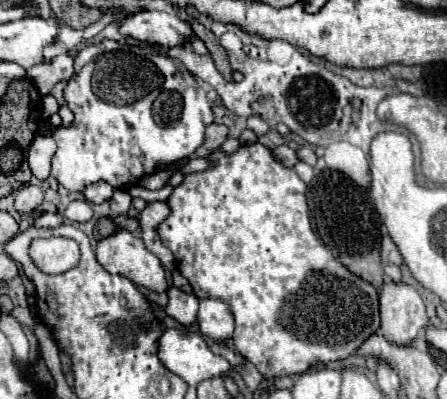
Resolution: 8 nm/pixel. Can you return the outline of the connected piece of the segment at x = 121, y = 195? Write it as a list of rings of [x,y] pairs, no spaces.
[[[116,190],[112,200],[110,200],[110,210],[116,216],[124,216],[128,212],[128,208],[132,206],[132,196],[126,190]]]

